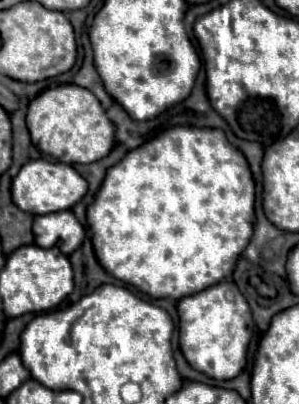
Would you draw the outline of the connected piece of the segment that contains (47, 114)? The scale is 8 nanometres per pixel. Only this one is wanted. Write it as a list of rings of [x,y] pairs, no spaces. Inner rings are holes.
[[[67,83],[51,87],[39,93],[27,111],[27,127],[33,145],[43,153],[45,159],[63,163],[93,163],[103,159],[113,149],[115,127],[107,119],[99,99],[79,85]]]

